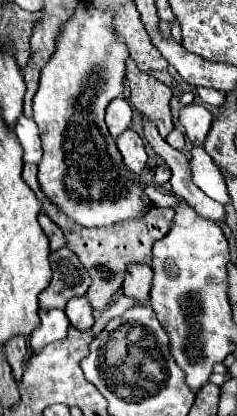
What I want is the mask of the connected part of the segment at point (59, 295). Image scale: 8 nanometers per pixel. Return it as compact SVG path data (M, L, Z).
M63 247L61 251L51 253L51 269L53 279L49 287L39 295L39 309L65 309L71 297L81 297L87 293L91 285L91 277L85 267L79 263L77 255Z

